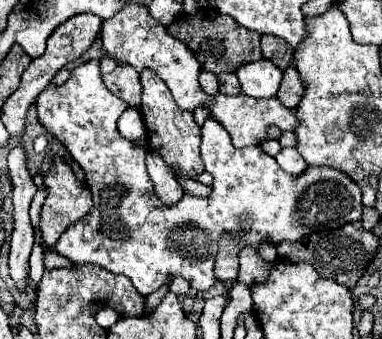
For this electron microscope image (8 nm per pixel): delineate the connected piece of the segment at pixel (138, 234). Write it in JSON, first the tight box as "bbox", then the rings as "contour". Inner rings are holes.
{"bbox":[36,60,362,296],"contour":[[[90,60],[80,64],[70,72],[70,80],[62,86],[48,86],[36,100],[40,122],[48,132],[52,132],[70,152],[70,156],[82,166],[86,172],[86,184],[90,186],[94,206],[90,214],[82,220],[72,224],[52,246],[52,252],[68,258],[74,264],[98,264],[108,272],[124,274],[130,278],[134,288],[148,296],[156,292],[160,286],[168,284],[170,278],[182,276],[190,282],[190,286],[198,292],[206,292],[218,280],[214,274],[214,260],[220,250],[220,236],[222,234],[238,234],[242,246],[258,248],[262,242],[270,242],[278,246],[280,242],[298,242],[312,232],[340,228],[348,222],[362,218],[362,198],[360,188],[354,180],[336,168],[330,166],[308,166],[302,174],[292,176],[286,174],[278,162],[266,154],[260,146],[250,148],[234,148],[226,130],[208,118],[202,126],[202,146],[200,156],[204,162],[204,170],[214,176],[212,192],[208,198],[198,198],[184,194],[176,204],[166,206],[154,192],[154,184],[146,172],[144,164],[144,148],[136,146],[134,142],[120,136],[116,128],[116,120],[128,108],[118,96],[110,94],[102,82],[100,74],[100,60]]]}

